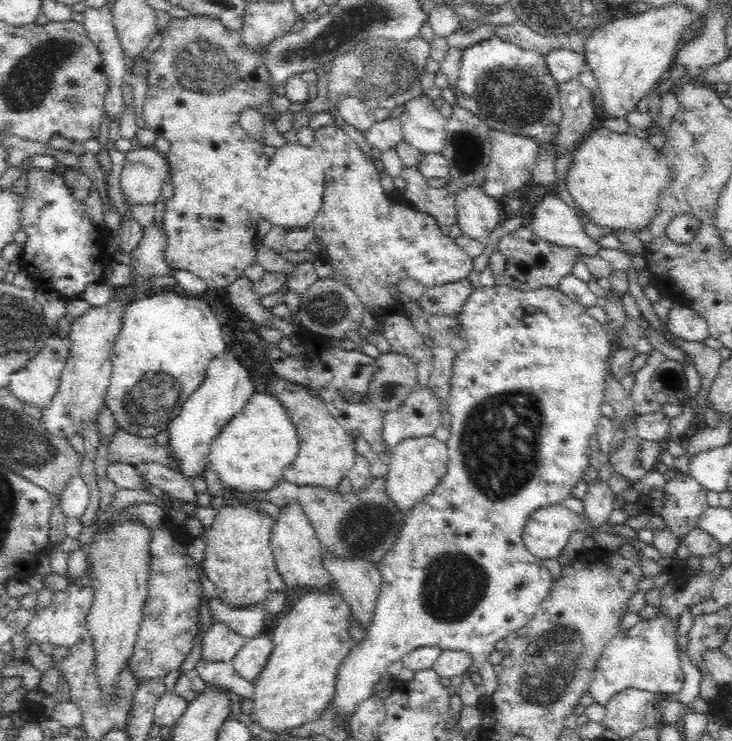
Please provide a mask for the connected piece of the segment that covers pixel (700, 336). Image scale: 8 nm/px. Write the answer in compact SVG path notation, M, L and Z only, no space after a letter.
M673 301L669 309L667 329L683 342L700 342L709 338L706 321L698 313L682 308L682 303Z

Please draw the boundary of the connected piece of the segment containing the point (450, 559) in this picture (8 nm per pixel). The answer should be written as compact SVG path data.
M482 285L476 289L462 305L461 318L459 321L462 330L459 333L458 343L454 346L456 359L452 366L450 377L450 390L448 407L451 414L451 431L447 440L447 473L442 482L434 488L432 494L424 497L420 503L407 512L404 519L403 529L396 539L392 550L384 555L379 563L382 573L382 588L378 595L376 610L372 617L371 625L356 639L355 646L339 666L336 678L336 696L332 700L330 711L335 715L335 721L342 715L343 720L354 713L356 706L362 701L370 699L376 691L382 674L386 674L388 666L392 662L416 650L421 646L438 647L441 651L450 649L455 651L466 651L472 655L473 668L482 677L486 697L492 697L497 688L498 675L494 673L494 665L488 661L490 652L494 652L496 642L506 638L512 631L524 626L537 611L538 605L546 598L552 586L552 575L544 565L542 559L532 556L520 539L520 530L524 522L528 520L535 511L550 505L562 505L563 500L571 495L574 486L583 475L583 471L590 465L590 445L588 441L595 432L598 419L601 417L601 406L604 402L604 391L606 384L606 360L612 351L612 340L608 337L605 327L586 313L586 307L582 306L576 299L562 293L558 288L544 287L538 290L526 292L514 288L497 287L484 288Z

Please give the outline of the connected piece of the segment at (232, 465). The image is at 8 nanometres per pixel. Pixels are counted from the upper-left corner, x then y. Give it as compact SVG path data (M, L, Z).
M256 392L250 397L244 408L232 417L232 420L212 441L207 459L210 462L210 468L217 474L225 488L250 495L270 492L272 488L276 488L276 484L283 478L284 470L296 460L298 453L299 442L298 437L296 437L296 429L290 423L288 415L284 413L284 408L280 402L268 393Z

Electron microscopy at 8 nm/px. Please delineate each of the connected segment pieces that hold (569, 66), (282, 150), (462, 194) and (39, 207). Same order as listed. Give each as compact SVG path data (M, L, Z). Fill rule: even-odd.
M566 49L553 50L546 55L545 59L549 73L558 85L580 76L585 66L582 55Z
M292 144L277 148L268 164L266 182L264 196L260 198L262 219L286 230L311 225L324 202L325 189L324 160L320 160L312 147Z
M460 186L456 192L458 226L462 234L470 239L485 239L501 223L502 200L489 198L478 186Z
M63 167L49 172L40 168L27 170L27 190L23 195L20 210L20 230L28 235L28 241L23 246L22 264L27 272L39 286L45 290L56 291L67 300L82 294L88 284L104 280L104 268L112 264L114 257L107 252L107 238L102 230L92 224L92 220L86 214L86 203L78 202L70 193L68 186L62 179Z

